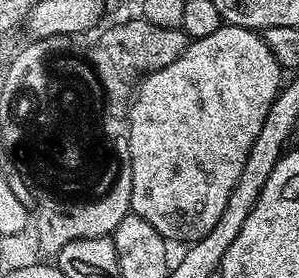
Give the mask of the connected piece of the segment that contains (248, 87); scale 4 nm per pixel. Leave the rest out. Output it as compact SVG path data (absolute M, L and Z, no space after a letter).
M224 23L219 27L219 31L214 31L211 35L203 35L203 39L198 41L190 40L189 46L183 51L183 55L179 55L179 59L175 59L175 63L167 63L167 67L163 67L159 71L144 74L138 80L135 96L127 110L132 216L147 219L147 223L151 223L151 227L155 227L155 231L159 231L159 235L169 243L174 243L173 241L192 243L203 239L203 235L207 235L207 231L211 231L211 227L215 227L219 215L223 215L223 207L227 207L227 198L230 197L235 183L239 183L243 163L247 163L247 151L251 151L251 143L255 143L255 138L259 136L259 131L263 128L263 119L267 119L267 115L281 91L282 84L281 64L275 59L264 36L256 29L244 29L238 25Z

